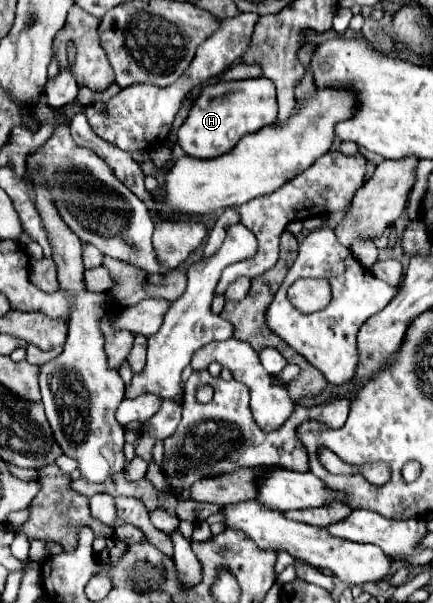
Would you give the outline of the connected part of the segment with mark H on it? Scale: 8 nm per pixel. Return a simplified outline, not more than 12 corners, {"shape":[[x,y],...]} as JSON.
{"shape":[[264,76],[204,86],[178,130],[188,156],[216,158],[274,124]]}

